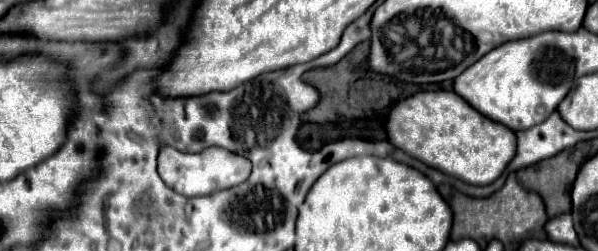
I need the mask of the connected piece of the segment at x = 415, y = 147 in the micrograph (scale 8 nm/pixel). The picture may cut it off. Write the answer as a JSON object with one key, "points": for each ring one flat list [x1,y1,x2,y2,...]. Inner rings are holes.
{"points":[[419,91,401,99,389,113,387,135,397,149,471,185,491,185,515,157,515,131,483,117,455,91]]}

